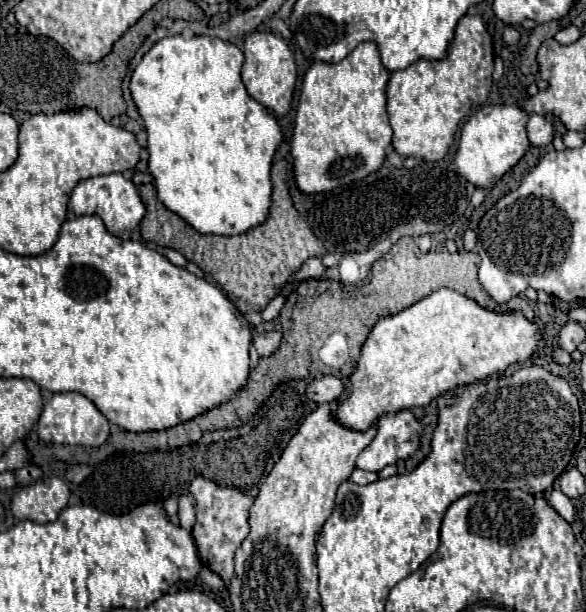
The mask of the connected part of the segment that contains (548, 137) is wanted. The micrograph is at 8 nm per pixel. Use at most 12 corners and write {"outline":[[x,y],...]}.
{"outline":[[538,114],[526,124],[534,146],[552,142],[552,124]]}

